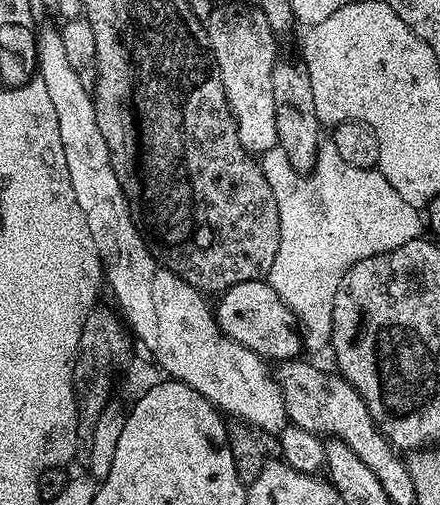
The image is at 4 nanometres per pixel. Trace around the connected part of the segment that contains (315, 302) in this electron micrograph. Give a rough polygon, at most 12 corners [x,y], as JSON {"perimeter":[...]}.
{"perimeter":[[322,140],[307,175],[259,164],[279,207],[270,287],[306,350],[343,275],[422,236],[381,170]]}

